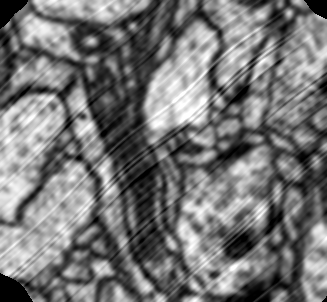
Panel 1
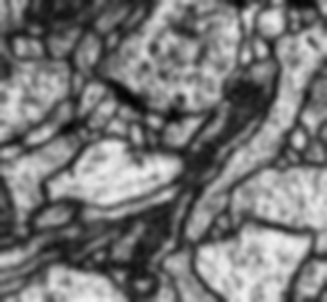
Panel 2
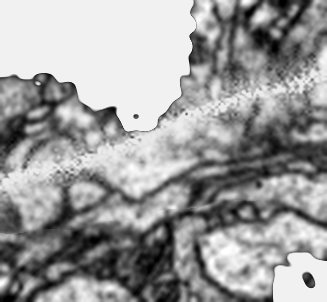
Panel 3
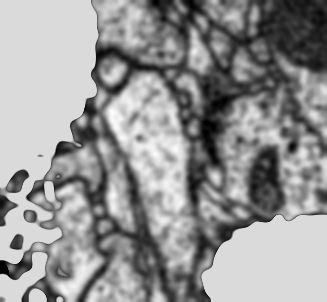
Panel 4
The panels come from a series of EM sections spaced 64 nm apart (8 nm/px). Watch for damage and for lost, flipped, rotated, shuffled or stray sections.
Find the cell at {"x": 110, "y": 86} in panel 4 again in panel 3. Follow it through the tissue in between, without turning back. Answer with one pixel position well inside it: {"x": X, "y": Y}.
{"x": 81, "y": 192}

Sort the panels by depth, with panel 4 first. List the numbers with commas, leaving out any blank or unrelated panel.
4, 3, 2, 1

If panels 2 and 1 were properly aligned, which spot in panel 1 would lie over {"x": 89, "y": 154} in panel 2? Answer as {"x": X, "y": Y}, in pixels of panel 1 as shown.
{"x": 204, "y": 100}

